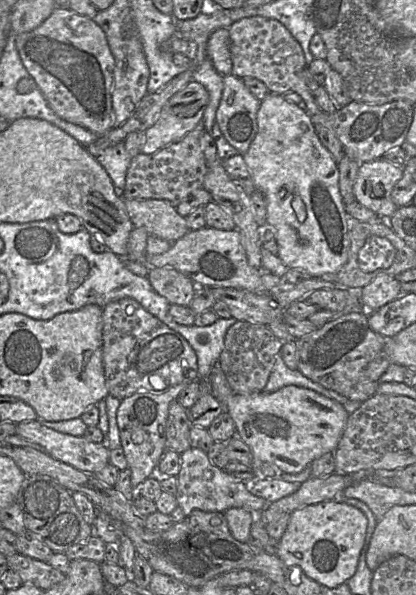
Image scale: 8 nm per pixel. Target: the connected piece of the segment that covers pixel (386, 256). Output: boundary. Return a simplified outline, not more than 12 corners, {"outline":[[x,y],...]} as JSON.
{"outline":[[370,236],[358,252],[366,273],[388,268],[396,251],[389,240]]}

